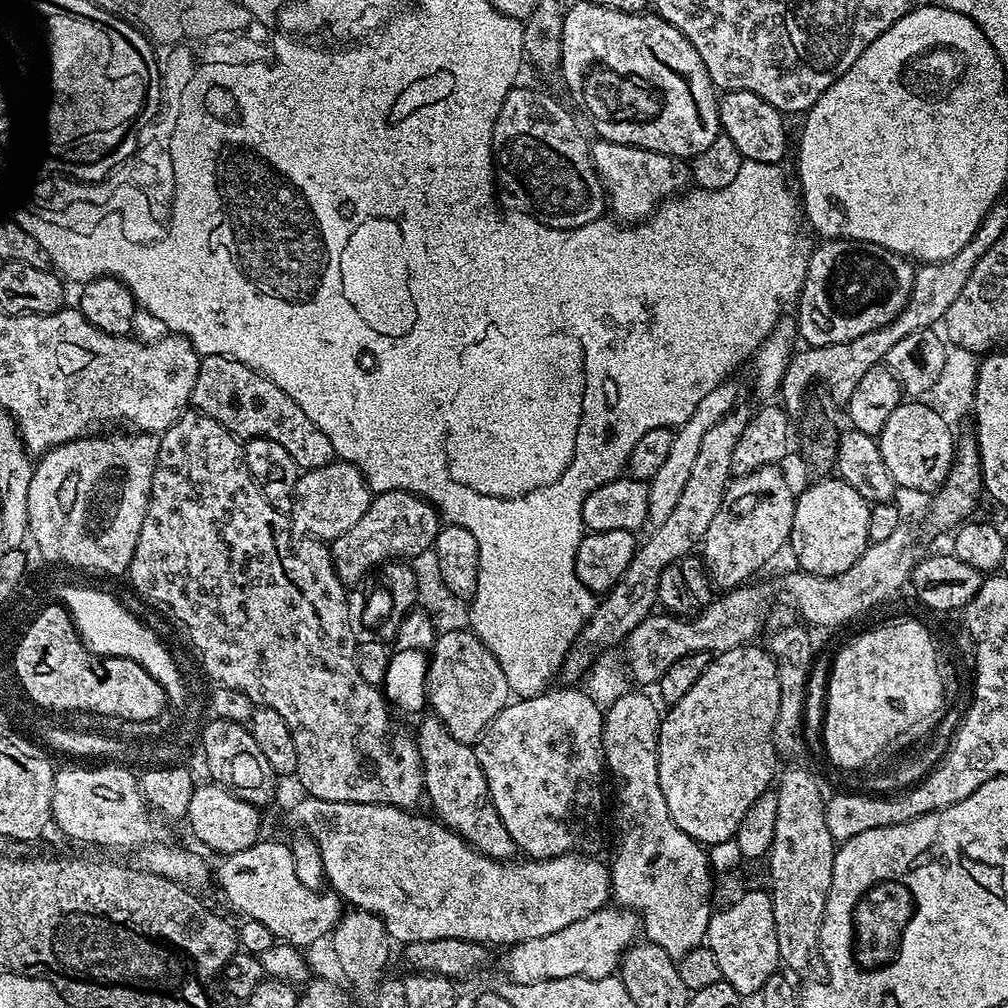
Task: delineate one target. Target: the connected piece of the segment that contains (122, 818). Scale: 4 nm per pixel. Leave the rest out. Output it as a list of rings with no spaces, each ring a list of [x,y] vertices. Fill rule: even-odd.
[[[119,766],[120,768],[64,768],[56,772],[56,781],[52,787],[52,818],[55,827],[60,827],[66,835],[72,840],[81,840],[84,844],[102,844],[106,848],[133,848],[139,849],[141,846],[149,843],[152,836],[152,820],[148,817],[150,813],[149,805],[144,799],[143,792],[140,791],[140,780],[131,772],[131,767]]]

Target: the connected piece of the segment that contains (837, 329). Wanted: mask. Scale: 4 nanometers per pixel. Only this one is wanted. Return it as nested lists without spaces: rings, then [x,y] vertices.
[[[825,239],[807,262],[804,288],[798,297],[798,336],[814,348],[850,342],[889,324],[904,309],[916,277],[907,256],[864,240]]]

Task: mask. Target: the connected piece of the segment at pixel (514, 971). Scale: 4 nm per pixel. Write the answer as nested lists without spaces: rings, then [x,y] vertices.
[[[619,906],[602,907],[597,912],[586,914],[586,918],[562,926],[562,930],[511,945],[504,956],[507,979],[512,982],[534,982],[571,976],[606,978],[617,971],[620,957],[637,939],[636,932],[638,936],[636,913]]]

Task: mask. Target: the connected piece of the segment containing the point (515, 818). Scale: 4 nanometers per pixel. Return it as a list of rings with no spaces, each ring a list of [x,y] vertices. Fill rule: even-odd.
[[[556,688],[553,692],[544,690],[535,696],[513,699],[505,704],[504,709],[488,723],[487,728],[485,728],[474,745],[476,757],[482,766],[482,774],[486,774],[488,793],[492,799],[492,805],[498,810],[498,818],[502,818],[510,838],[514,838],[517,849],[525,857],[534,860],[549,860],[552,856],[584,854],[591,849],[588,847],[600,836],[600,811],[604,808],[604,796],[600,793],[600,779],[606,776],[606,765],[604,762],[604,712],[601,705],[589,693],[588,696],[584,692],[579,692],[576,688]]]

